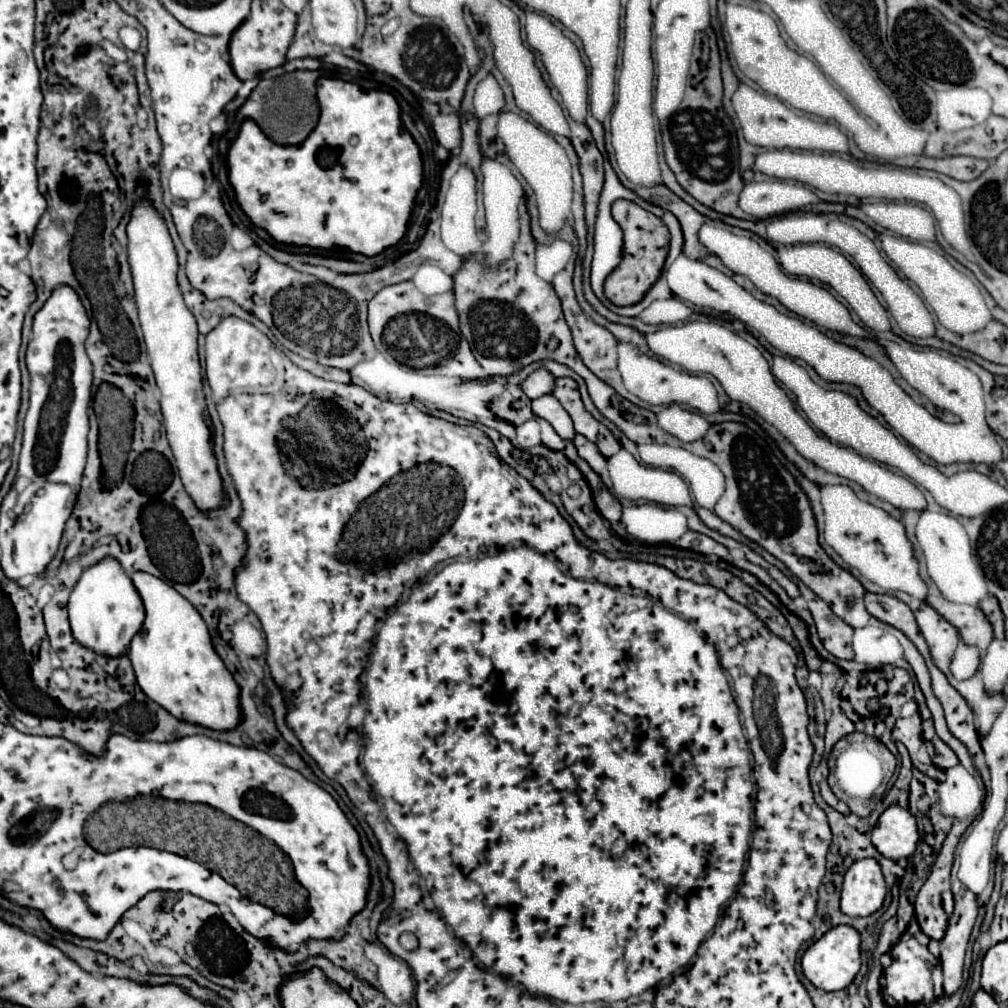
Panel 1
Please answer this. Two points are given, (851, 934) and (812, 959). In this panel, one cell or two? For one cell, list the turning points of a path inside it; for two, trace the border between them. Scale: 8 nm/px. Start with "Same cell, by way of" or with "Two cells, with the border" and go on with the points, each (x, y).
Same cell, by way of (820, 967)

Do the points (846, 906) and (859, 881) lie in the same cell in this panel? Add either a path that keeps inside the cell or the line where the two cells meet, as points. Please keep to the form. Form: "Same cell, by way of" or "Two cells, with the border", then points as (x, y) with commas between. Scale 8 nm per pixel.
Same cell, by way of (851, 894)

